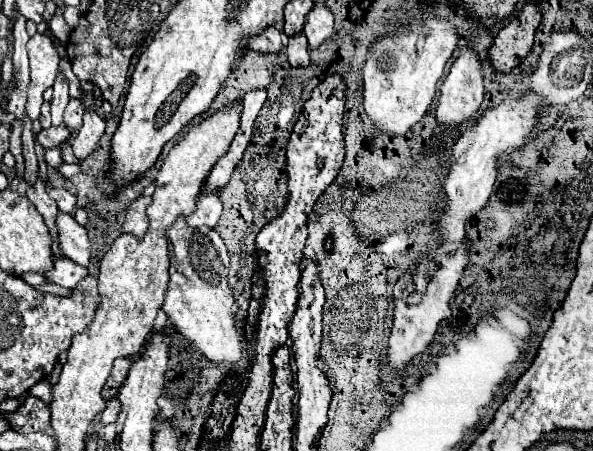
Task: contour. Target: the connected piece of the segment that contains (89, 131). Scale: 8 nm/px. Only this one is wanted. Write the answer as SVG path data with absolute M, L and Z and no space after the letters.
M86 111L84 113L84 125L80 129L80 133L76 135L74 143L72 143L72 149L74 149L74 155L82 161L86 159L98 145L102 133L104 133L104 121L98 117L96 111Z

